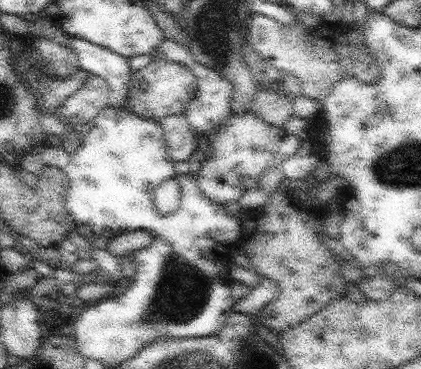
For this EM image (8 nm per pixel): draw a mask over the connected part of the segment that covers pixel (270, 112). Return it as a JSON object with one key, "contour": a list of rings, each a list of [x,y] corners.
{"contour":[[[259,85],[259,90],[251,103],[251,110],[276,127],[285,127],[294,114],[292,99],[279,93],[277,89],[265,89],[263,85]]]}

